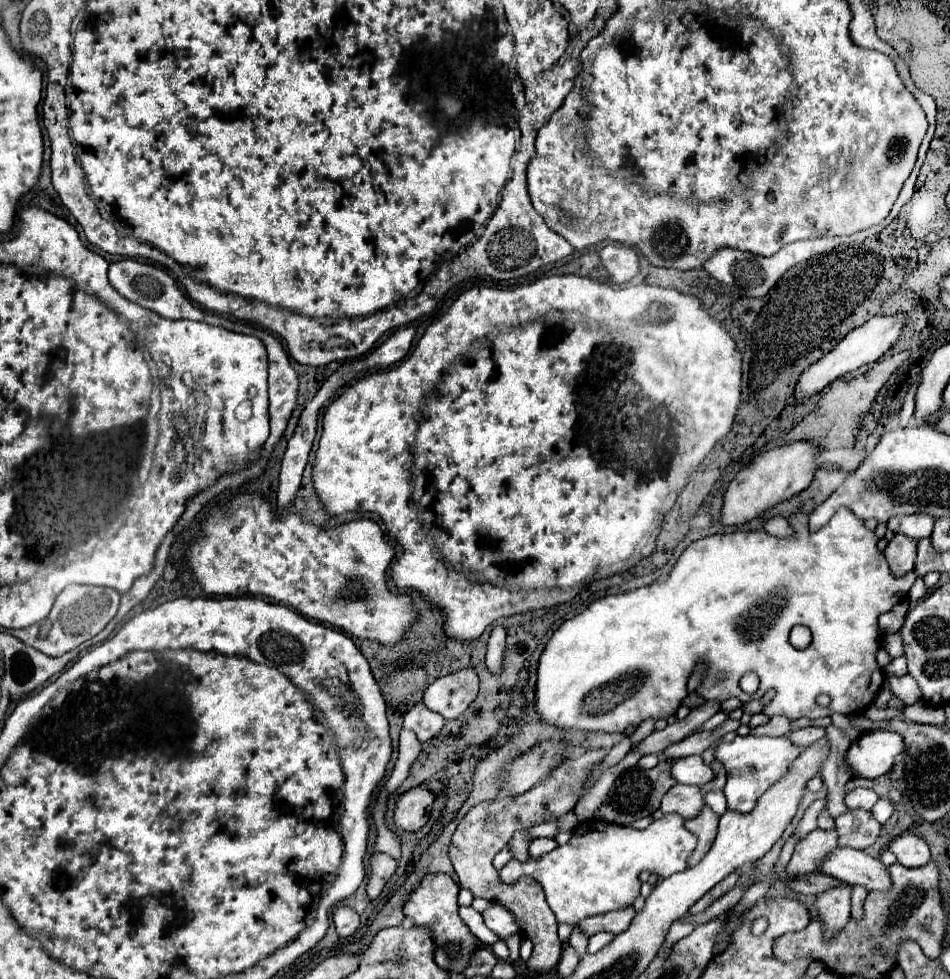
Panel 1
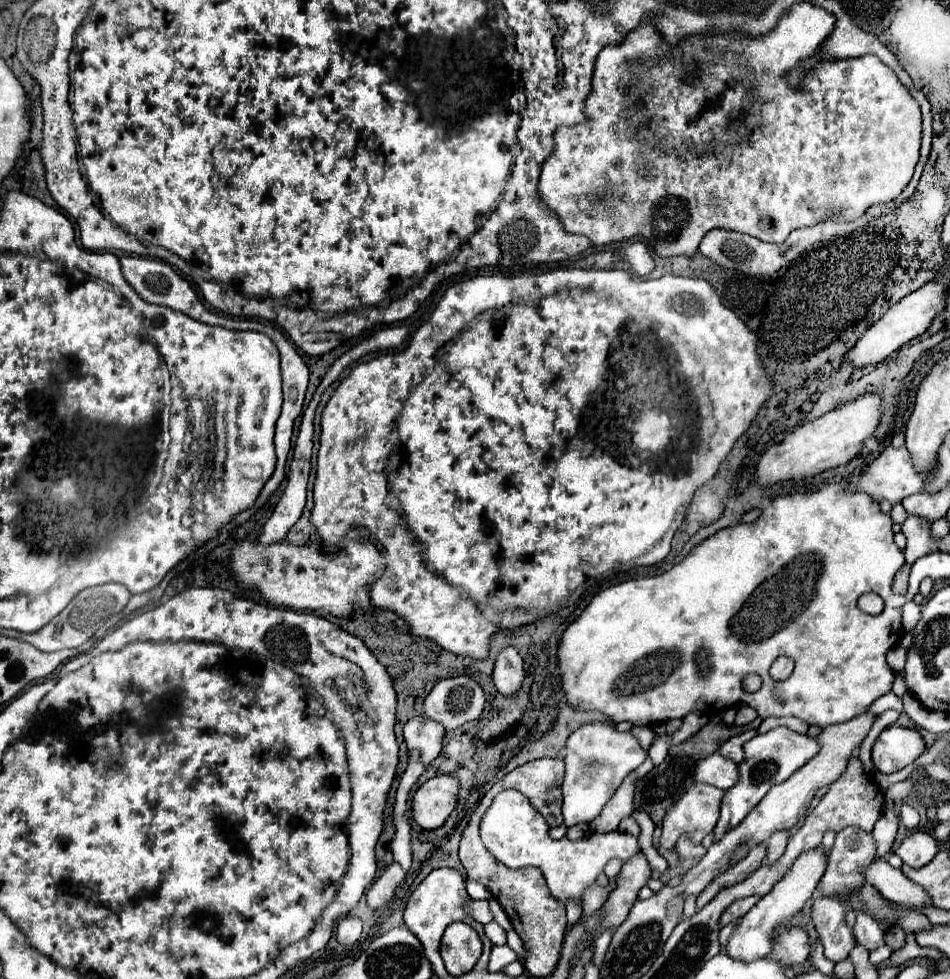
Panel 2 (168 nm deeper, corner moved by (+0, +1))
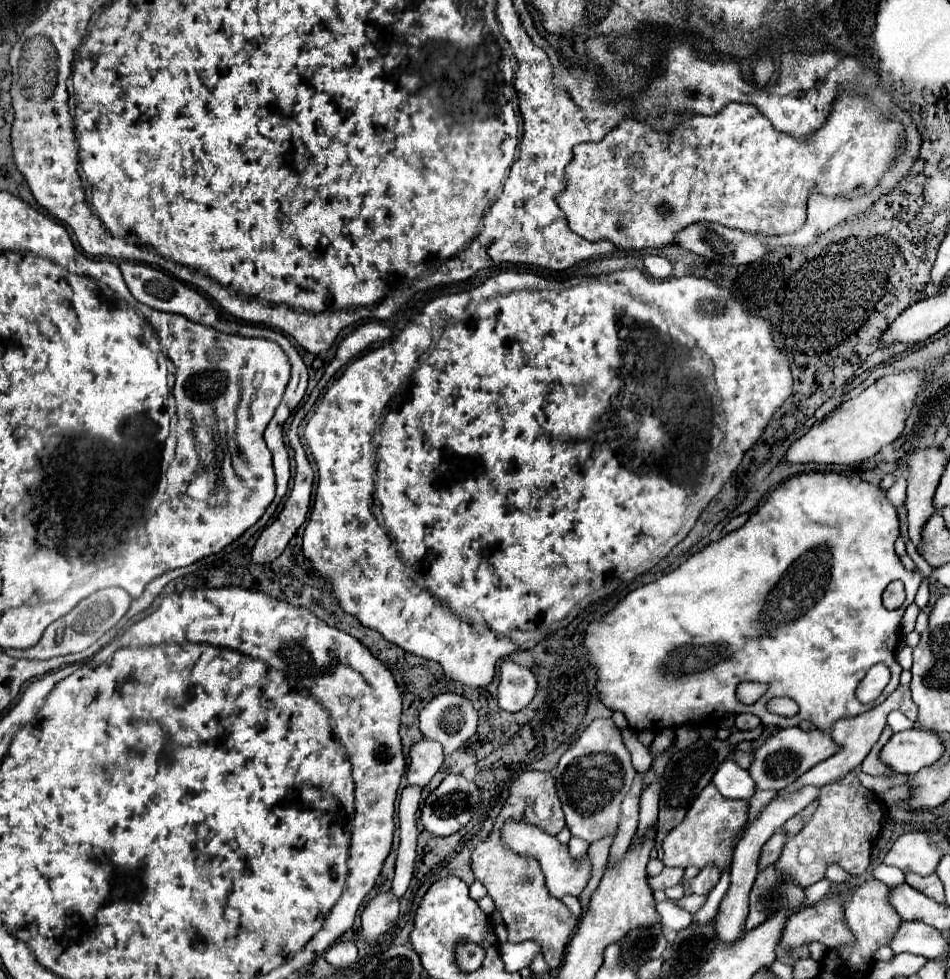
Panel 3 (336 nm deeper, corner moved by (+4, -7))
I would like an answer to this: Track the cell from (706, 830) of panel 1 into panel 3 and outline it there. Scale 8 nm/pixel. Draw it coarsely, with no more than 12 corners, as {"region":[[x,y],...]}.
{"region":[[664,867],[662,873],[650,877],[652,889],[668,889],[678,885],[684,869]]}

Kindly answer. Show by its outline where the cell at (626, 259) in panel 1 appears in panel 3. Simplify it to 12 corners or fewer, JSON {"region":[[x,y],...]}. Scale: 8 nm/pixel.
{"region":[[644,255],[644,269],[654,279],[666,279],[672,263],[660,255]]}

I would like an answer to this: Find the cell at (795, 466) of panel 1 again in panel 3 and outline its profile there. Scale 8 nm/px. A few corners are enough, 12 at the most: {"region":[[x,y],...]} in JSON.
{"region":[[922,375],[878,379],[782,461],[858,465],[902,433]]}

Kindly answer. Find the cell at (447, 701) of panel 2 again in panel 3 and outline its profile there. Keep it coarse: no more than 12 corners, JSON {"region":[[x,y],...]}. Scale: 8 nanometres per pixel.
{"region":[[440,693],[420,711],[420,731],[444,755],[478,727],[472,701]]}

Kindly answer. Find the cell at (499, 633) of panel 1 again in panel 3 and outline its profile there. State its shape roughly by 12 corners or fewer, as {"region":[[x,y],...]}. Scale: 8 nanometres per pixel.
{"region":[[500,665],[498,705],[516,713],[536,693],[530,669]]}

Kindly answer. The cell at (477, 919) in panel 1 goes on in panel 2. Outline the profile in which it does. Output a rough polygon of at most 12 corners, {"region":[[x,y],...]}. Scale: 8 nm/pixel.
{"region":[[496,921],[486,929],[488,939],[494,945],[506,943],[506,931]]}

